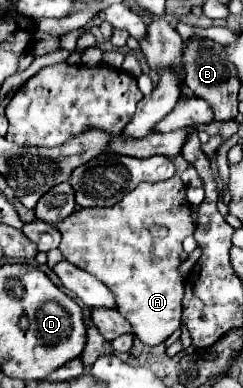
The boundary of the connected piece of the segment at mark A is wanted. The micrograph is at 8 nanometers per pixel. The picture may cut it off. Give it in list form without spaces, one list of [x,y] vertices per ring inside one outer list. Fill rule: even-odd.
[[[177,174],[171,180],[139,184],[111,208],[83,208],[73,212],[69,218],[61,220],[57,228],[63,234],[59,250],[65,260],[99,278],[115,294],[117,310],[131,322],[135,336],[145,346],[165,342],[181,326],[183,276],[179,274],[179,254],[183,252],[183,240],[195,232],[195,220],[191,218],[191,204],[185,196],[185,184]]]

